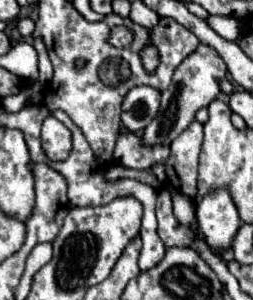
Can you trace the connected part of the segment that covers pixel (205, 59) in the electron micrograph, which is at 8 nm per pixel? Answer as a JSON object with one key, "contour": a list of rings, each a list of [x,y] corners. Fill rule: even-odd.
{"contour":[[[200,44],[196,48],[196,52],[192,52],[174,72],[172,84],[166,92],[162,92],[160,98],[160,110],[156,114],[156,118],[144,128],[142,132],[142,144],[144,146],[170,146],[172,140],[176,140],[180,136],[180,132],[194,120],[196,112],[202,106],[208,106],[218,94],[220,94],[220,86],[218,82],[226,76],[226,64],[222,64],[222,58],[218,56],[218,52],[214,52],[214,48]]]}

